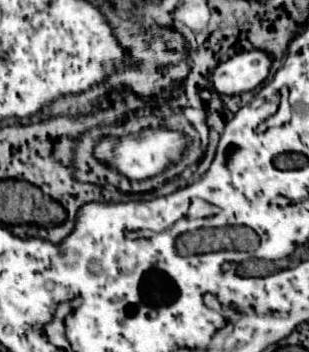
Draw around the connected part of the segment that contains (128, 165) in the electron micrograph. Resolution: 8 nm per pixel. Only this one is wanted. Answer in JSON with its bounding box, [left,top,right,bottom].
[95,128,187,180]

